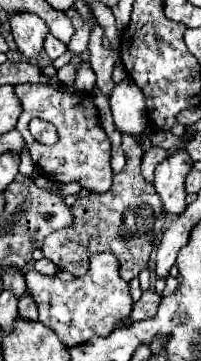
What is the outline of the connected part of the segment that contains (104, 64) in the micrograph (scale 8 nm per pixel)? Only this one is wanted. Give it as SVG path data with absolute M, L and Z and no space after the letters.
M102 29L92 31L88 51L90 51L90 65L96 73L96 87L104 95L110 95L110 91L114 89L114 83L110 83L110 71L120 61L120 55L102 47Z

